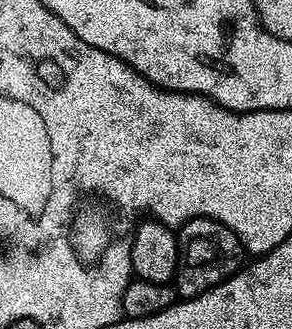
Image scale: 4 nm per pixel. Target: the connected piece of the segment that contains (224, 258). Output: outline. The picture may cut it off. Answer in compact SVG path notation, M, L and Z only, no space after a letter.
M191 217L189 221L179 226L176 233L176 246L178 247L178 263L176 264L174 288L181 298L196 297L199 293L204 293L207 289L222 284L227 277L231 277L237 269L241 268L240 257L245 256L244 246L234 235L234 231L230 231L230 227L209 217Z

